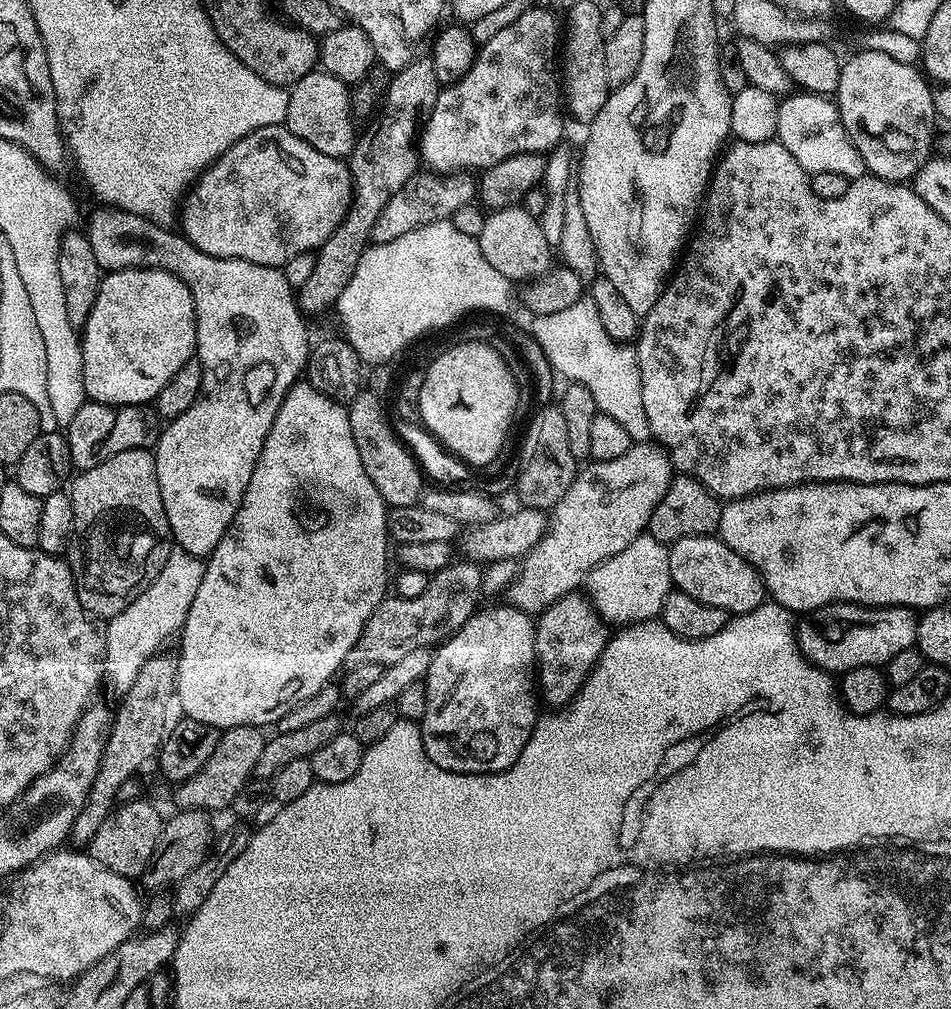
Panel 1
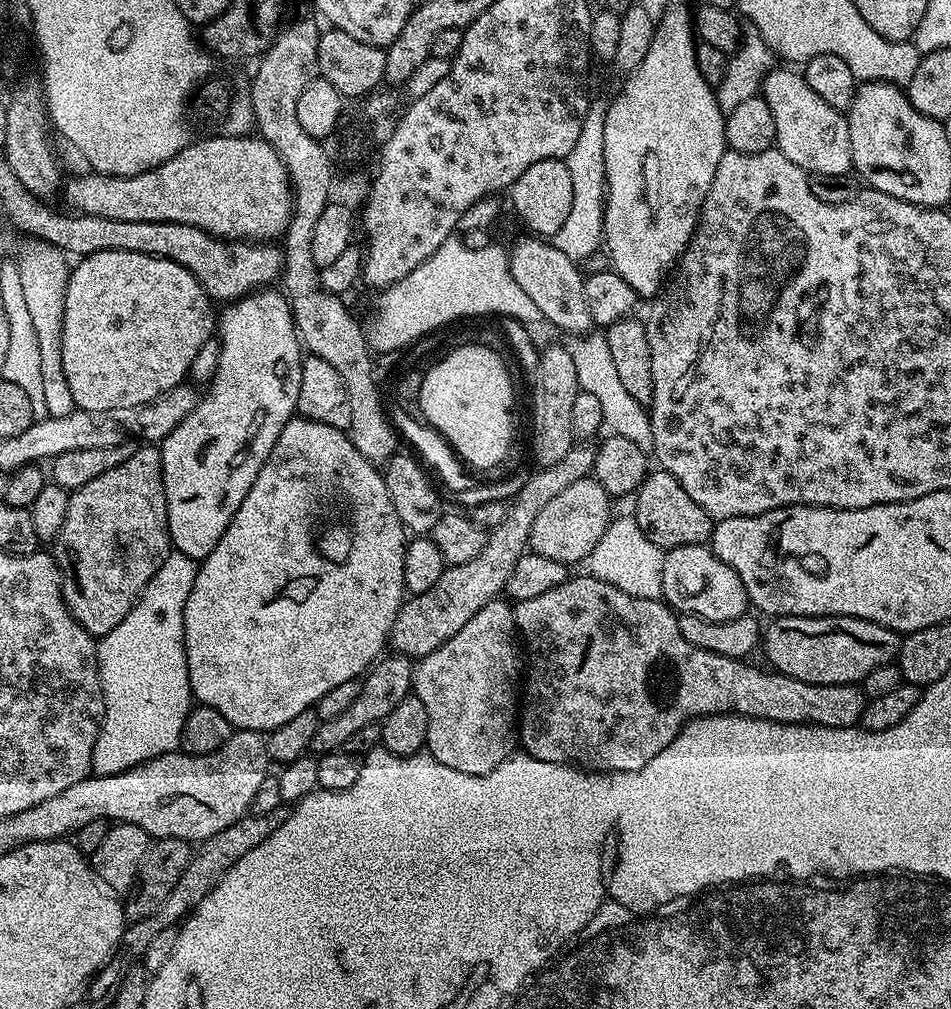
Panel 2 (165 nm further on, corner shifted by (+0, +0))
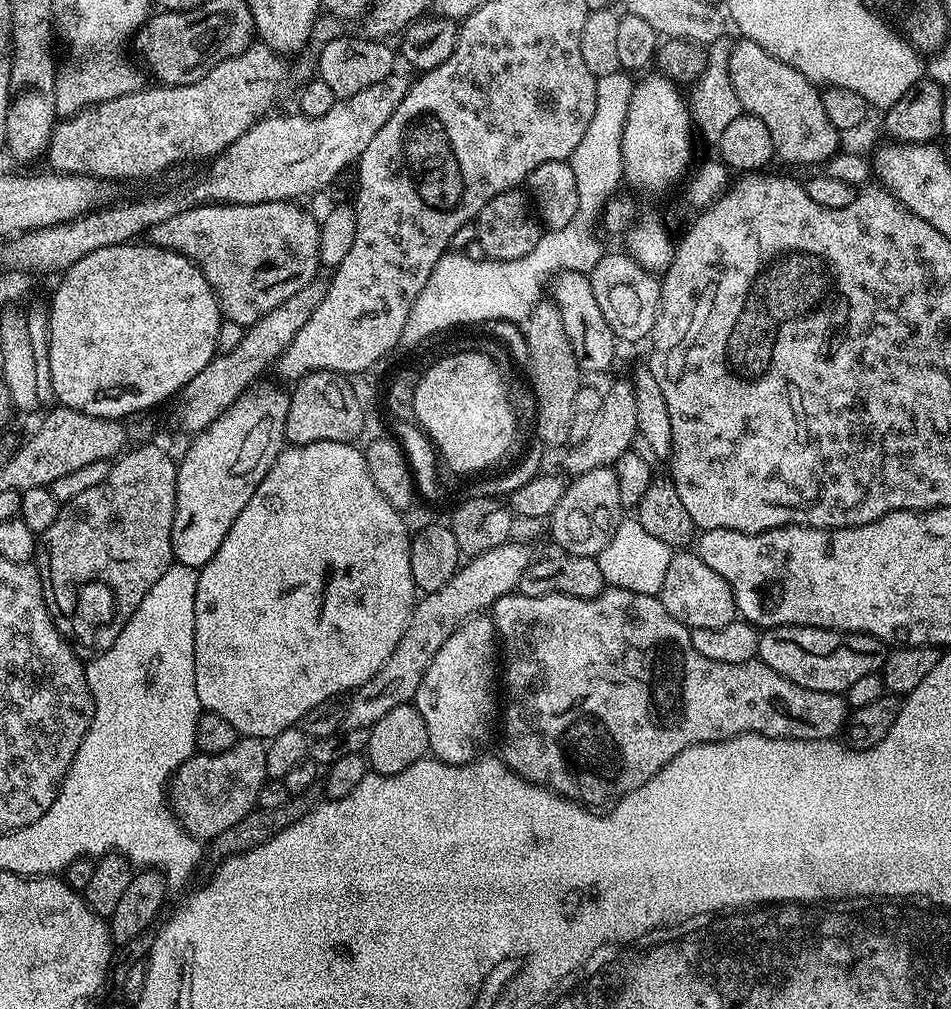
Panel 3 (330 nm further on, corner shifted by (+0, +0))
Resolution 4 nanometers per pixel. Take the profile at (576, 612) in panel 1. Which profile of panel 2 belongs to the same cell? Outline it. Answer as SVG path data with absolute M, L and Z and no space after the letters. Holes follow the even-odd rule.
M584 574L584 576L573 575L566 582L562 582L562 586L554 586L554 590L546 590L546 594L538 594L538 598L526 598L519 601L514 608L516 614L516 631L519 639L522 641L523 651L526 653L526 679L522 684L522 699L518 704L518 744L527 755L538 758L542 762L558 762L559 764L571 764L579 766L585 770L593 772L602 772L611 774L613 772L631 772L639 774L648 763L651 762L655 756L660 756L672 743L676 740L676 735L680 731L685 731L686 725L689 723L690 718L703 718L705 716L719 716L721 714L735 714L738 716L753 716L759 720L773 720L779 724L817 724L818 726L826 726L827 728L855 728L860 724L862 714L866 710L866 697L864 695L863 687L855 684L811 684L810 682L802 682L798 678L790 678L789 676L782 675L781 672L775 670L767 670L763 672L760 668L755 668L754 665L748 664L752 662L745 662L743 659L735 660L729 656L722 654L714 654L710 650L702 650L698 646L690 646L690 642L686 642L686 638L682 638L682 630L680 629L680 622L677 613L663 599L650 599L635 597L633 594L628 594L625 590L619 589L617 585L611 585L610 582L600 581L598 577L591 574Z

